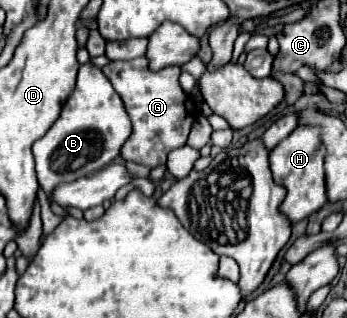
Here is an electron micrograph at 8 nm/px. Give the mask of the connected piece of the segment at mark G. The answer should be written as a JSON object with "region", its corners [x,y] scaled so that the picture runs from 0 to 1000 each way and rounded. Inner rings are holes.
{"region":[[[395,179],[378,192],[320,192],[297,211],[297,230],[349,299],[383,387],[378,431],[349,462],[349,494],[360,506],[412,513],[429,525],[476,513],[493,469],[533,456],[545,406],[562,381],[562,324],[516,267],[522,211],[493,204],[435,223],[424,179]]]}

